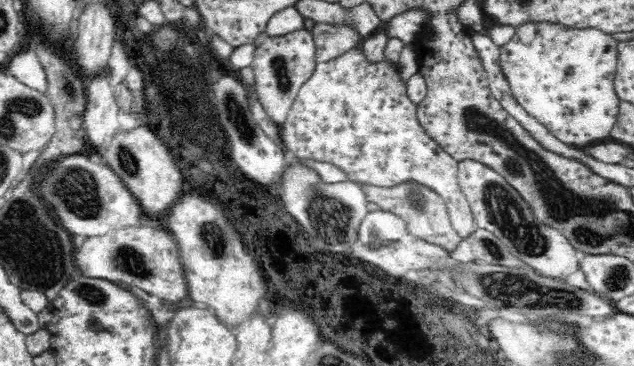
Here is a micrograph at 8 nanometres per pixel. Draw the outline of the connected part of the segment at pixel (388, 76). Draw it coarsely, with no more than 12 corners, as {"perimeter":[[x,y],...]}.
{"perimeter":[[359,43],[314,65],[280,144],[347,180],[412,182],[477,229],[458,161],[397,63]]}

